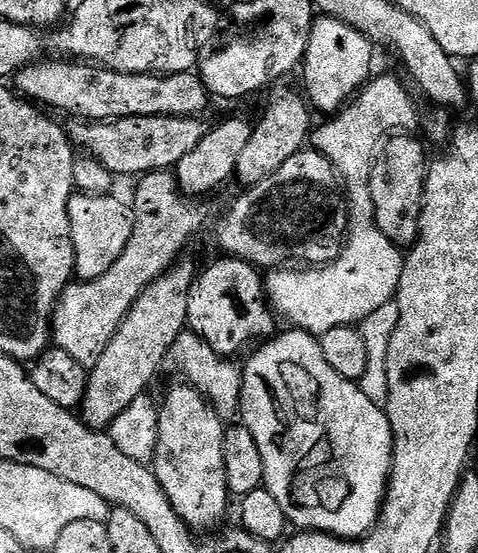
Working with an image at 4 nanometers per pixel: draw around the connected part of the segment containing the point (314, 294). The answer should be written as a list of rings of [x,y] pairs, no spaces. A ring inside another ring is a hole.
[[[376,74],[358,92],[354,101],[348,102],[338,114],[328,118],[331,119],[328,123],[323,123],[320,127],[318,124],[309,136],[310,146],[323,154],[338,171],[340,180],[345,181],[349,222],[343,248],[339,250],[339,255],[335,260],[326,264],[322,269],[271,269],[265,275],[265,294],[272,312],[282,322],[284,319],[292,328],[308,331],[310,335],[316,337],[329,333],[329,329],[353,327],[364,323],[371,313],[381,309],[386,303],[392,302],[399,291],[405,255],[393,241],[389,241],[385,237],[385,233],[381,233],[381,229],[375,224],[370,182],[375,160],[381,151],[381,144],[396,133],[418,132],[421,127],[421,113],[419,115],[415,109],[415,103],[411,100],[410,93],[403,88],[403,83],[397,76],[378,75]]]

